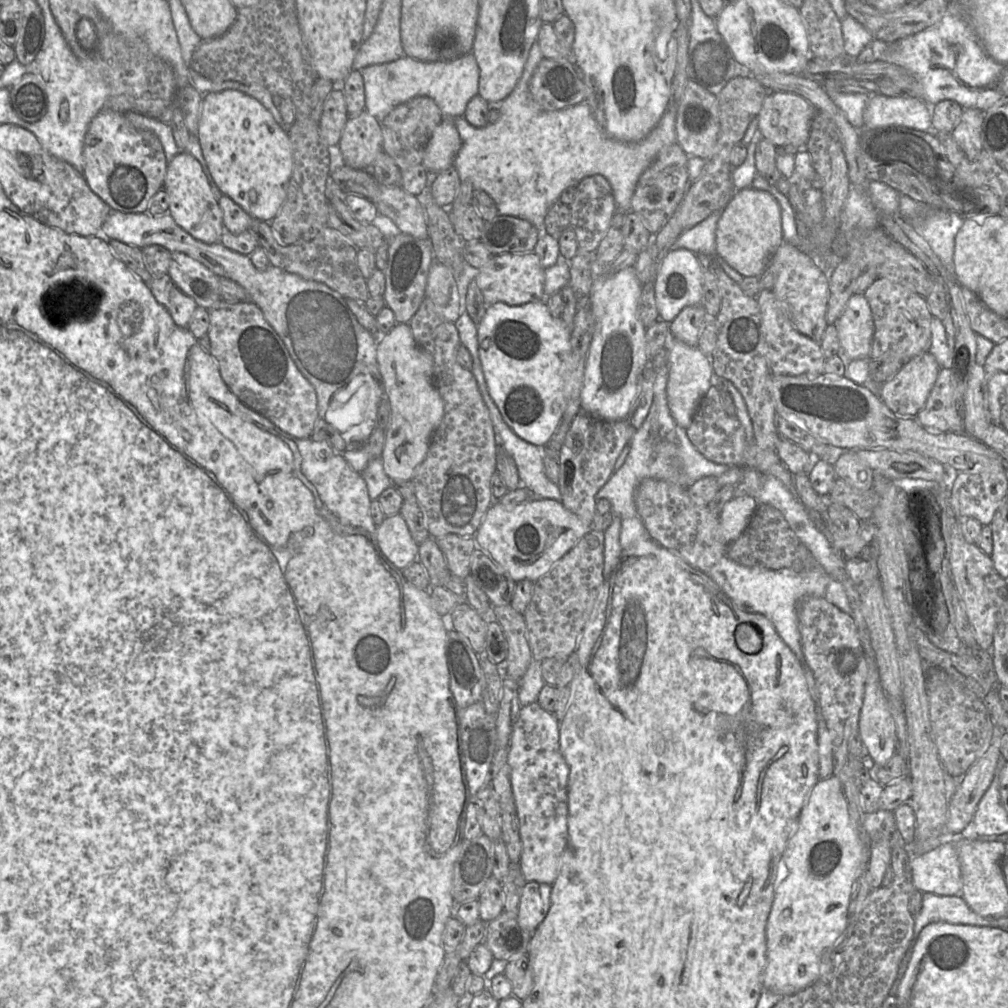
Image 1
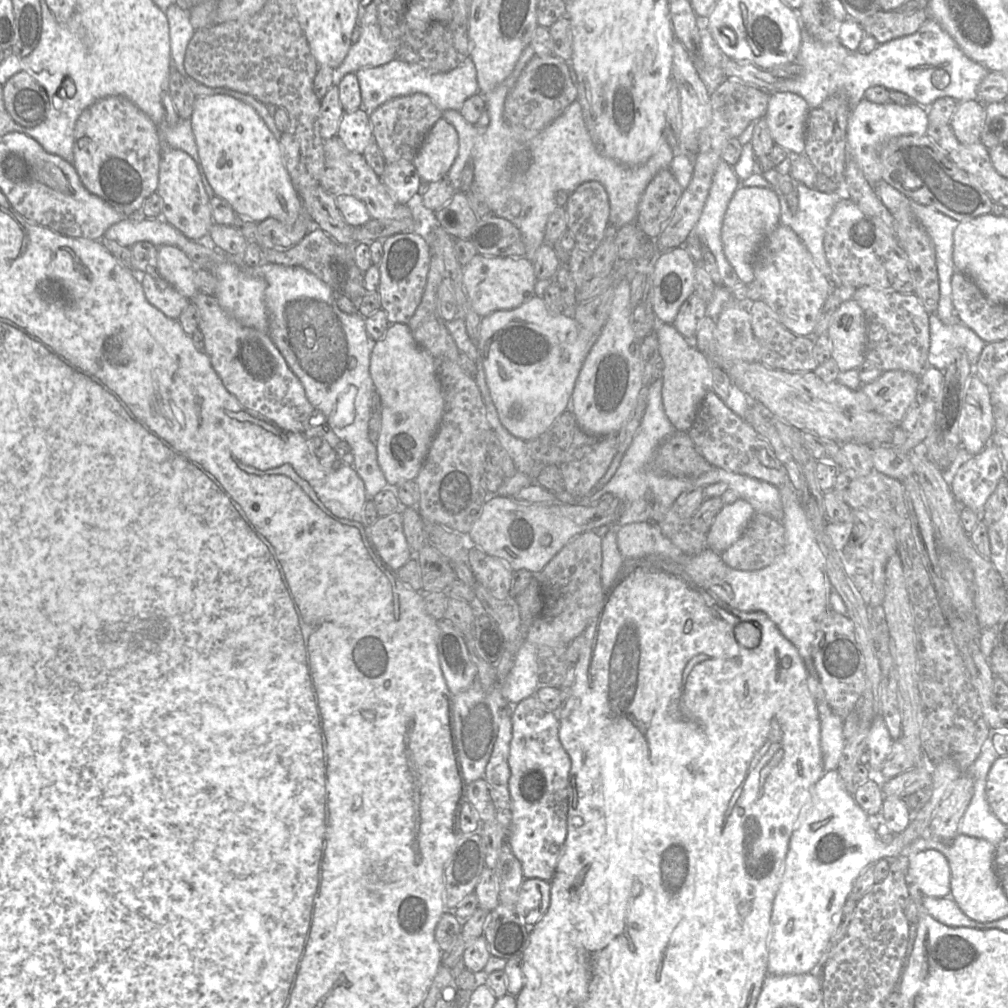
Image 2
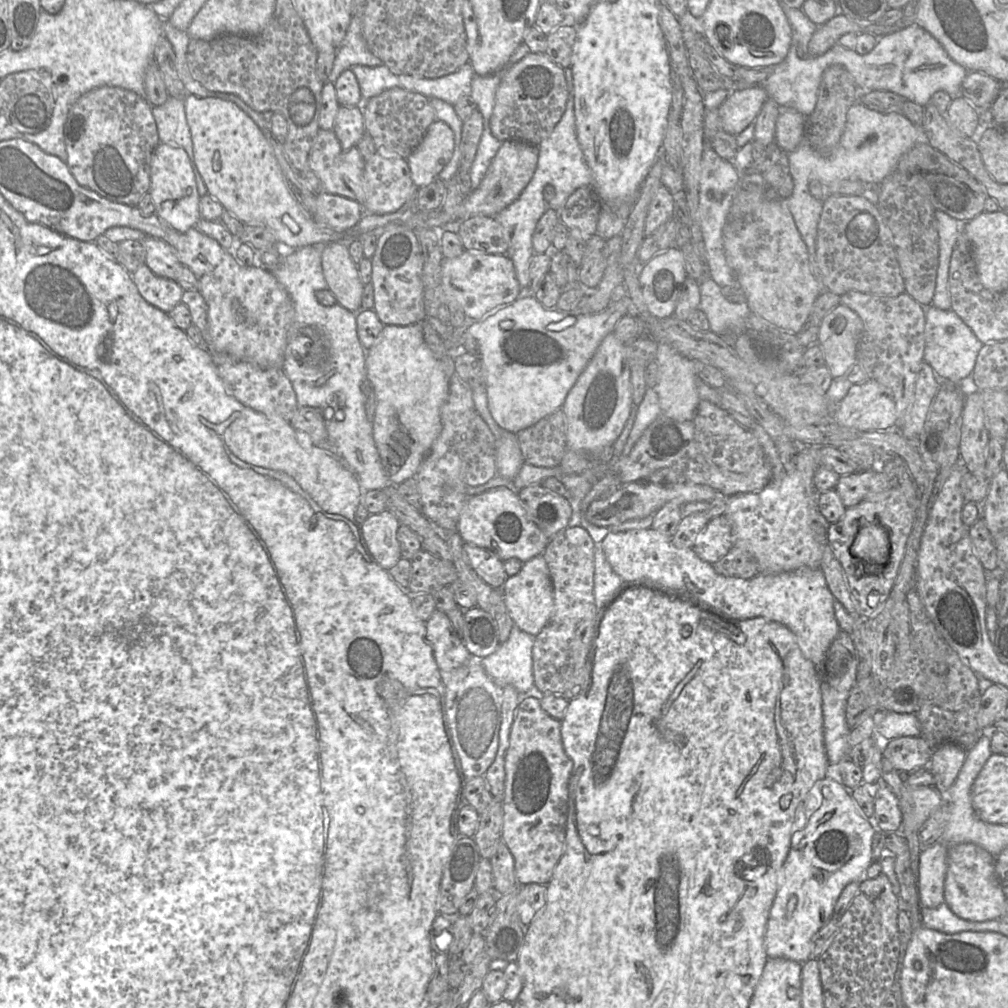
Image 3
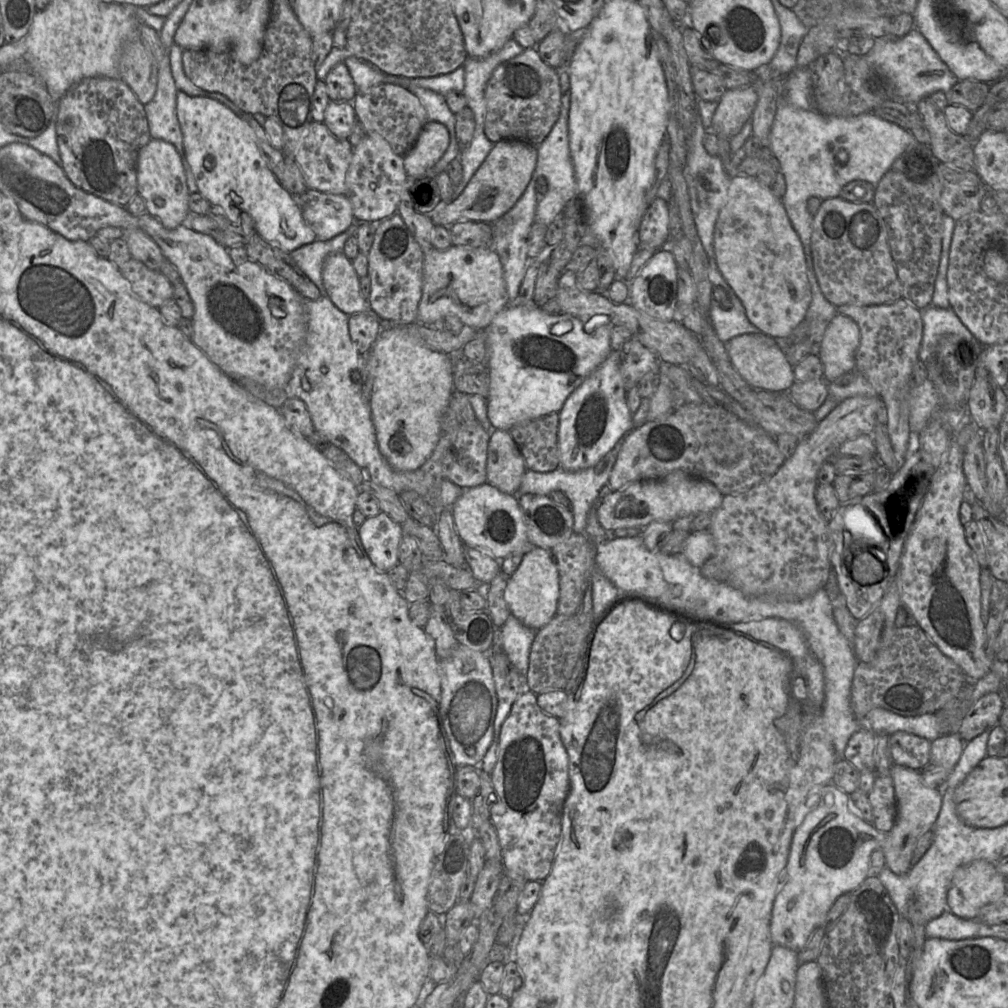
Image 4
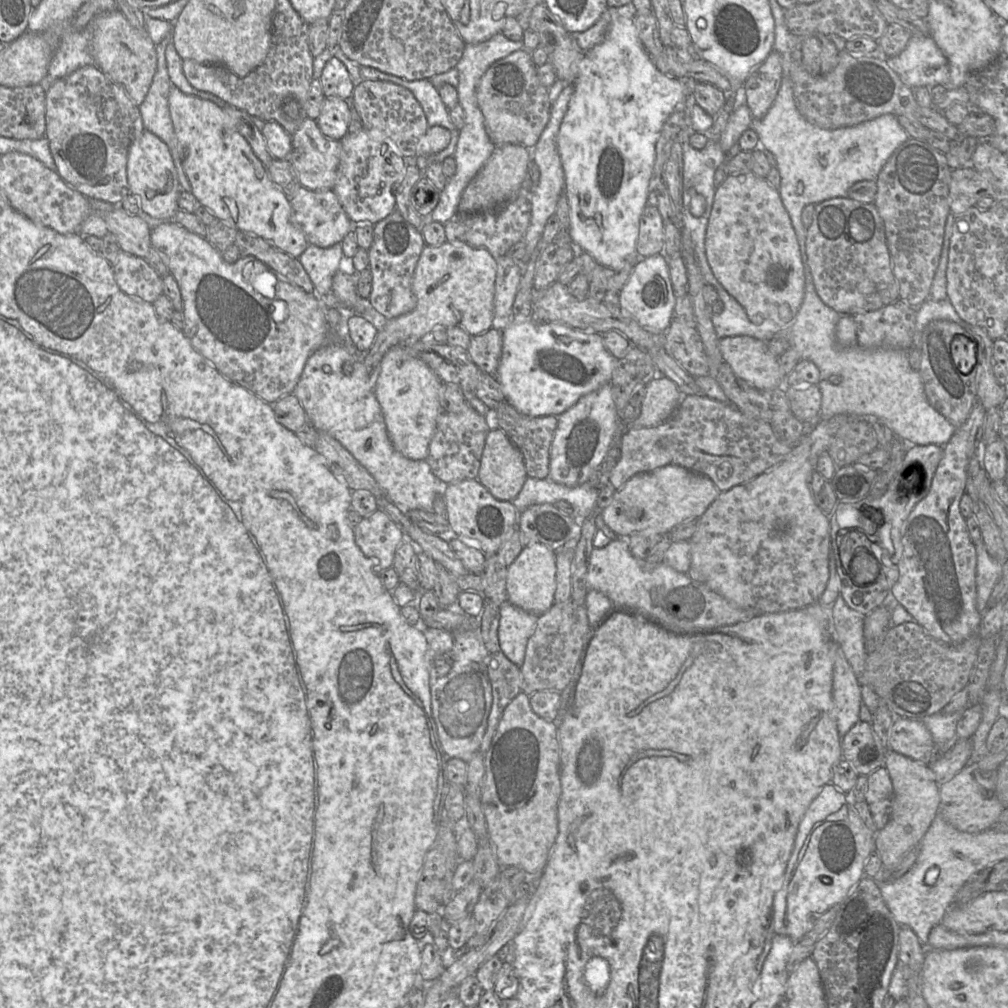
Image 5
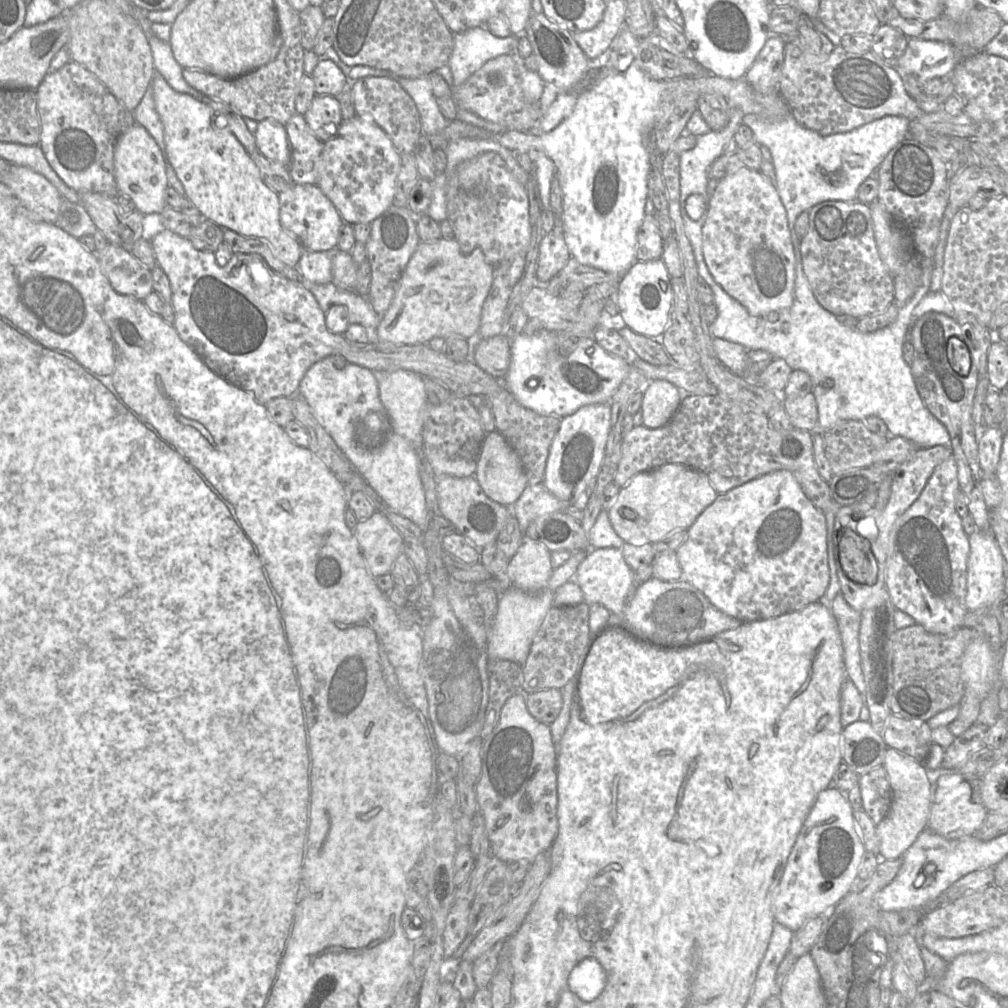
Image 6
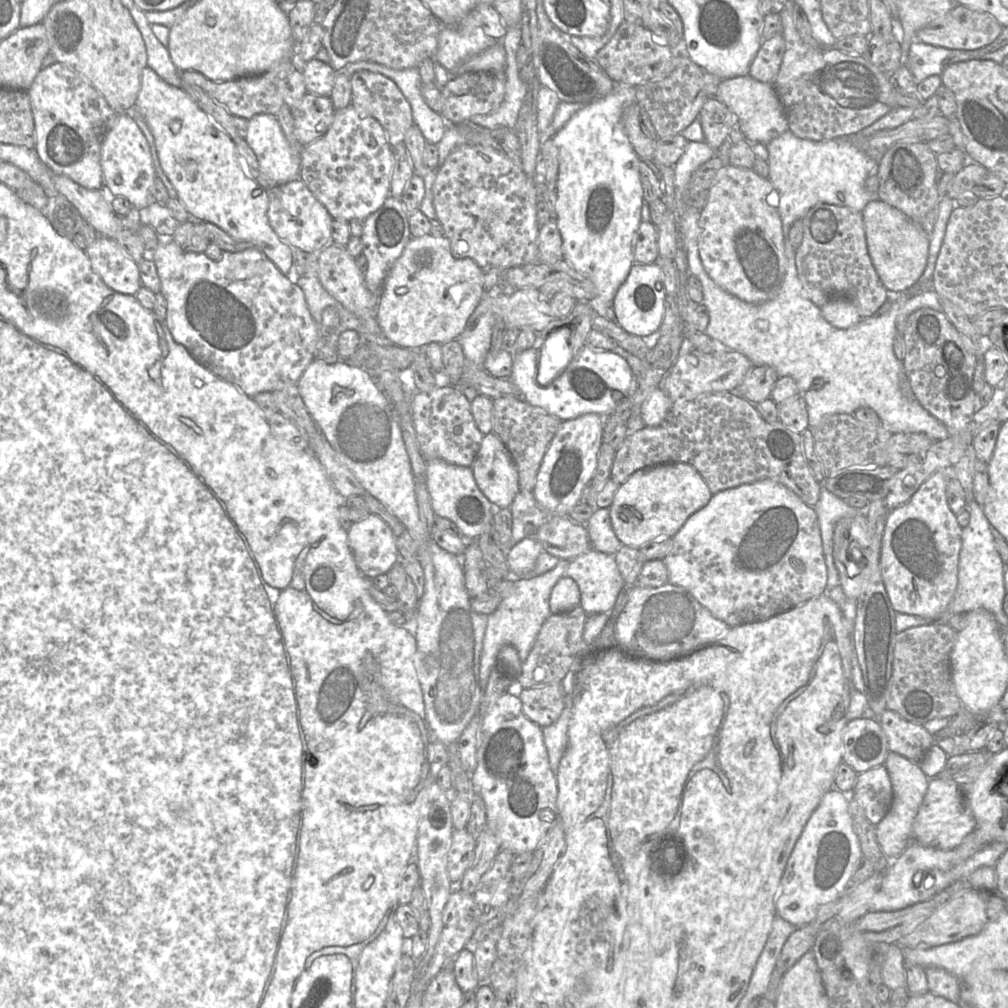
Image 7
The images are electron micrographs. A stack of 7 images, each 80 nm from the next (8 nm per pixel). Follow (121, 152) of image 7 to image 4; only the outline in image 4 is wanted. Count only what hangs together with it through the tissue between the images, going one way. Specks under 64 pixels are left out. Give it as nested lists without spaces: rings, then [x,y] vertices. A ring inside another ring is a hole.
[[[152,138],[140,149],[137,159],[137,187],[138,194],[145,200],[146,214],[157,218],[168,229],[186,223],[190,216],[190,192],[182,158],[171,143]]]

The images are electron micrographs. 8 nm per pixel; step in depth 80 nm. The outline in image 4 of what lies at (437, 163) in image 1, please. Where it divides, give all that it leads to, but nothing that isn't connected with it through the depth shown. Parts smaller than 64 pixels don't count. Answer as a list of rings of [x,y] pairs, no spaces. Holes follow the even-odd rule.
[[[429,121],[416,144],[404,155],[404,167],[409,177],[421,179],[443,156],[450,143],[448,129],[440,122]]]

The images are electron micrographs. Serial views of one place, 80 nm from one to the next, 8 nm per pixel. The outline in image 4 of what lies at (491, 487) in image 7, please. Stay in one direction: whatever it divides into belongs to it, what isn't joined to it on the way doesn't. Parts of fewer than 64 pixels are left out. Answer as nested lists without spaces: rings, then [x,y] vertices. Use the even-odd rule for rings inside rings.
[[[495,429],[487,449],[487,483],[506,494],[515,494],[527,470],[519,447],[506,430]]]

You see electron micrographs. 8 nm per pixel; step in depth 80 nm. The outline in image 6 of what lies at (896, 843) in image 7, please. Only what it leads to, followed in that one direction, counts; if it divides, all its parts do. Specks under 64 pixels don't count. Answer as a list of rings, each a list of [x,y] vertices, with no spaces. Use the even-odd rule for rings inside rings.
[[[887,748],[883,765],[889,776],[892,790],[892,802],[885,818],[876,825],[876,836],[879,840],[879,857],[884,860],[899,859],[914,843],[919,834],[928,825],[932,785],[927,776],[923,762],[893,748]]]

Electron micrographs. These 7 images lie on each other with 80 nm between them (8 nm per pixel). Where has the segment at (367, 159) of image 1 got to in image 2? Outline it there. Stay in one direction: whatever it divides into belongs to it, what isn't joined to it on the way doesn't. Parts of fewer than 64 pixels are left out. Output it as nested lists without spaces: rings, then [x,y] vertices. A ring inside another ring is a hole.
[[[362,107],[354,112],[345,112],[341,118],[337,136],[346,149],[363,154],[369,143],[373,141],[369,113]]]

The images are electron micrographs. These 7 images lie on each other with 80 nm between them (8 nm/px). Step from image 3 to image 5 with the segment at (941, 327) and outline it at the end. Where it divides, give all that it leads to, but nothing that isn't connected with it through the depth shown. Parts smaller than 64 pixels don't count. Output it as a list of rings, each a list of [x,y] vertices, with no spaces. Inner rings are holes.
[[[929,297],[915,308],[916,326],[912,347],[921,348],[922,331],[932,320],[949,320],[966,328],[966,322],[959,317],[948,298],[936,301]]]

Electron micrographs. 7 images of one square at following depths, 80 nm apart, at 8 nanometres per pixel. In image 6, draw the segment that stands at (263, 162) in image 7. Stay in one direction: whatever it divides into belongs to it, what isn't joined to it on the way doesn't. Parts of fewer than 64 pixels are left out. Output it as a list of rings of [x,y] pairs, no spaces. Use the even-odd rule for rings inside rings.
[[[272,119],[259,121],[254,136],[262,155],[289,168],[289,143],[283,125]]]

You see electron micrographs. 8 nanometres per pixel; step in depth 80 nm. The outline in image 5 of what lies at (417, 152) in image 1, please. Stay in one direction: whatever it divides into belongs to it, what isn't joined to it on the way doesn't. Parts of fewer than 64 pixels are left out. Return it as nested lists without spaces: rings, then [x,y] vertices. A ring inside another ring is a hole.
[[[363,80],[355,85],[350,99],[364,128],[379,130],[397,146],[404,159],[414,159],[416,147],[429,128],[425,113],[412,92],[398,84],[383,80]]]

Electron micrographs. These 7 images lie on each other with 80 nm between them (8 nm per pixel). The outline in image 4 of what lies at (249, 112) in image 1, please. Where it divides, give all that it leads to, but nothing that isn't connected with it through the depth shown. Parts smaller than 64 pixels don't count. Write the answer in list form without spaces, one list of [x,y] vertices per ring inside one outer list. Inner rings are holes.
[[[178,91],[177,117],[186,160],[198,191],[220,208],[233,225],[253,229],[266,241],[290,253],[317,240],[302,217],[296,198],[287,192],[268,167],[251,127],[221,102]]]

